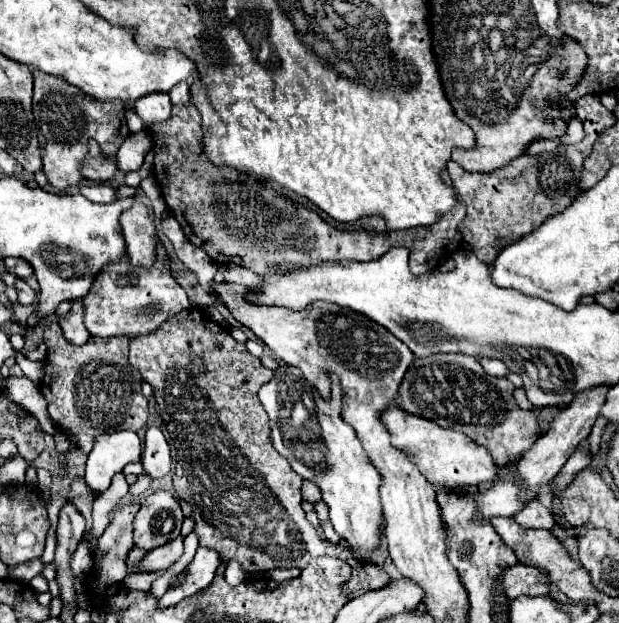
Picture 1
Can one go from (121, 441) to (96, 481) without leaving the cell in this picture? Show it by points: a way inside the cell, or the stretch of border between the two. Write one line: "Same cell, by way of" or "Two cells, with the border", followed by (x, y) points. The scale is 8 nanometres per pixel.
Same cell, by way of (97, 457)

